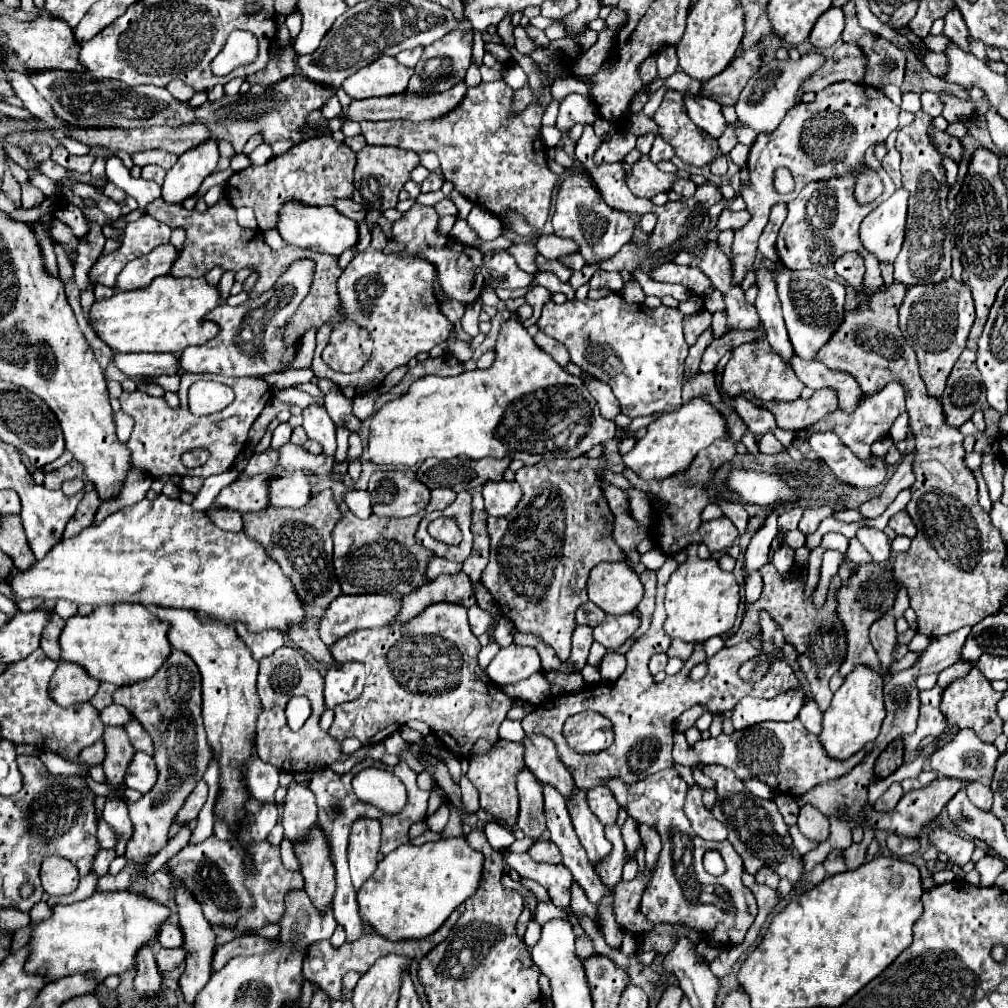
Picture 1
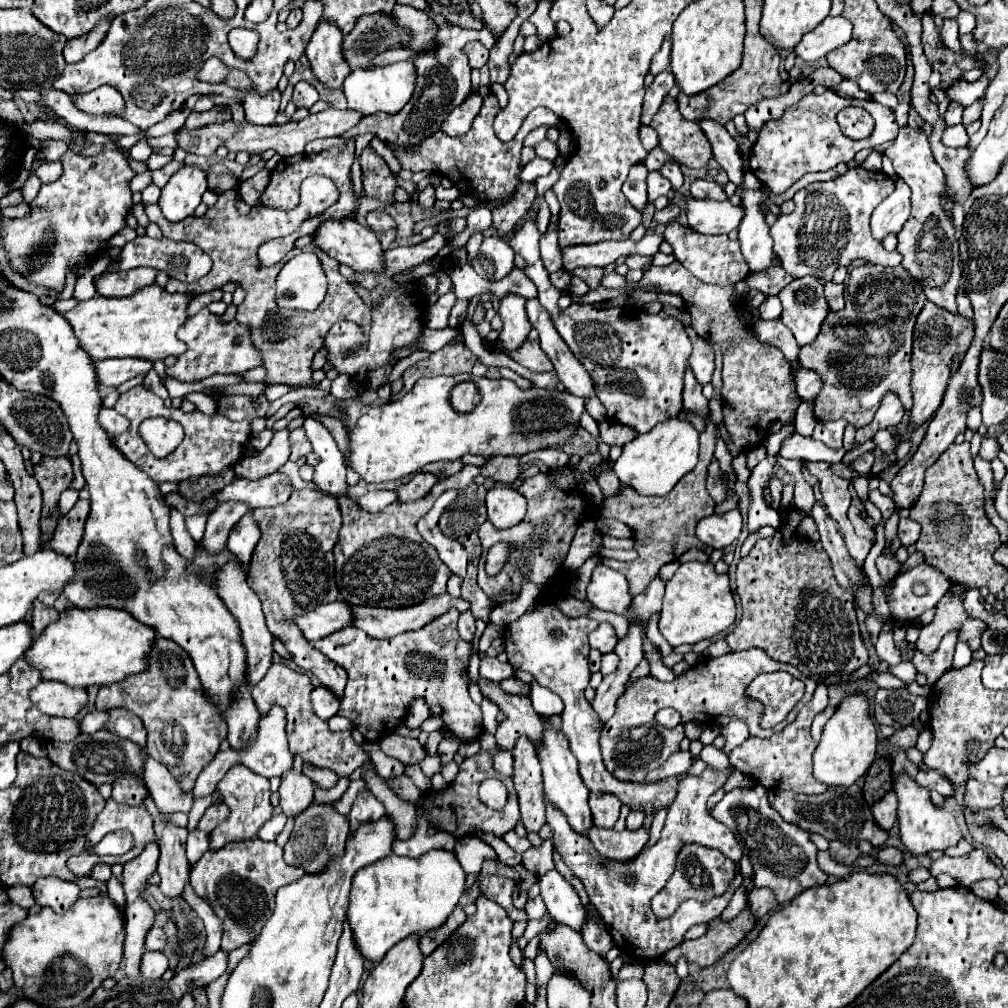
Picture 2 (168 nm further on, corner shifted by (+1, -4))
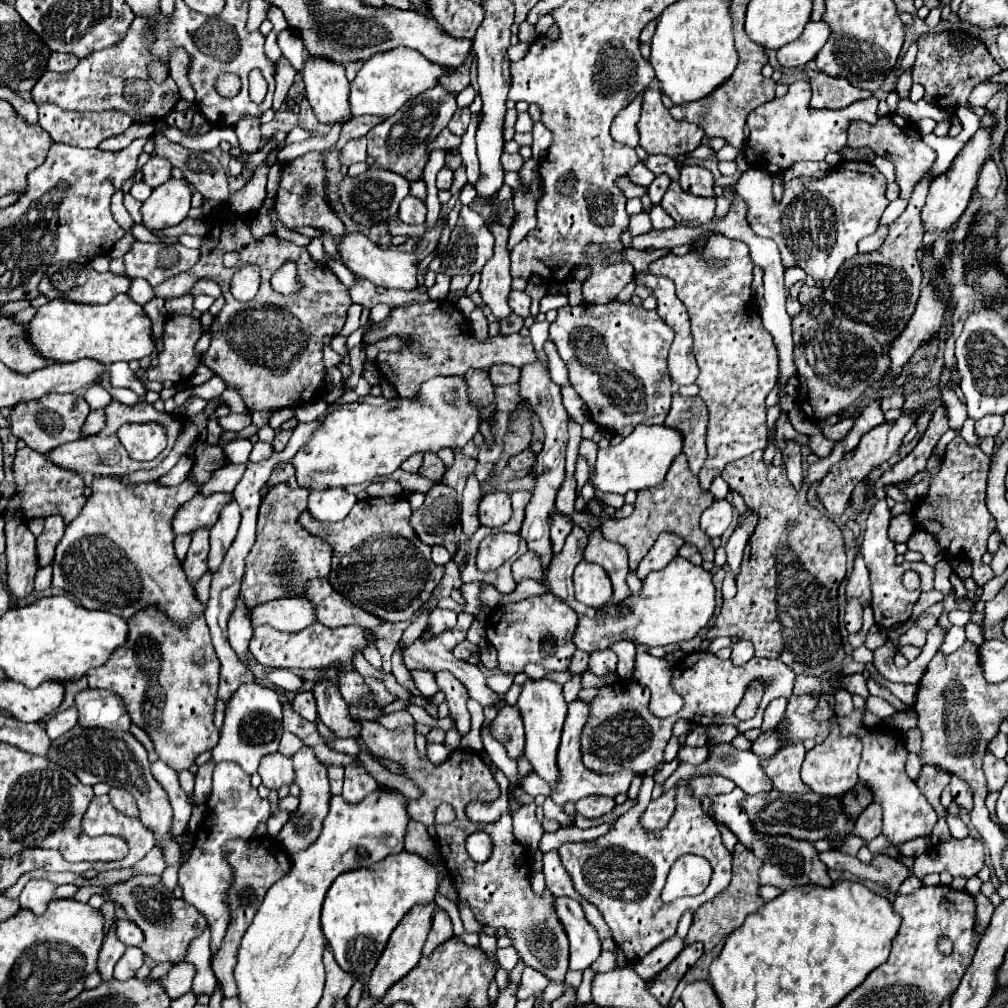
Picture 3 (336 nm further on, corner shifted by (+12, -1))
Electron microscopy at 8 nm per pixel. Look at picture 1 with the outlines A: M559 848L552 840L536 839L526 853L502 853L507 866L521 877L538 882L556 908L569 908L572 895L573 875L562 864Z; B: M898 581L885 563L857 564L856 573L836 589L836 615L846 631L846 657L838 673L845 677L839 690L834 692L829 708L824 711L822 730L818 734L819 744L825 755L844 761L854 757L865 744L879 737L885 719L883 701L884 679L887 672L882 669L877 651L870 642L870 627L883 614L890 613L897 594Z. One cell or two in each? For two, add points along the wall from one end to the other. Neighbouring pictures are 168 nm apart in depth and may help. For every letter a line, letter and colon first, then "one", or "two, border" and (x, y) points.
A: two, border (526, 852), (533, 860), (539, 862), (561, 863)
B: two, border (844, 676), (857, 665), (864, 664), (884, 678)

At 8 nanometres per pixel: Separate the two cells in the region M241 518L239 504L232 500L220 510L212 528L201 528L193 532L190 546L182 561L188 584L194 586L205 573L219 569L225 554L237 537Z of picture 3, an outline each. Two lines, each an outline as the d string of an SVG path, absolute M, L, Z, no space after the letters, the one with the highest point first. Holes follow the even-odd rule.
M235 500L227 502L220 510L215 525L209 530L210 550L208 553L208 568L210 572L219 569L223 558L229 547L237 537L239 524L241 522L239 504Z
M210 528L195 530L191 535L190 546L182 561L184 576L187 576L188 584L195 585L205 573L210 572L208 568L208 553L210 550Z

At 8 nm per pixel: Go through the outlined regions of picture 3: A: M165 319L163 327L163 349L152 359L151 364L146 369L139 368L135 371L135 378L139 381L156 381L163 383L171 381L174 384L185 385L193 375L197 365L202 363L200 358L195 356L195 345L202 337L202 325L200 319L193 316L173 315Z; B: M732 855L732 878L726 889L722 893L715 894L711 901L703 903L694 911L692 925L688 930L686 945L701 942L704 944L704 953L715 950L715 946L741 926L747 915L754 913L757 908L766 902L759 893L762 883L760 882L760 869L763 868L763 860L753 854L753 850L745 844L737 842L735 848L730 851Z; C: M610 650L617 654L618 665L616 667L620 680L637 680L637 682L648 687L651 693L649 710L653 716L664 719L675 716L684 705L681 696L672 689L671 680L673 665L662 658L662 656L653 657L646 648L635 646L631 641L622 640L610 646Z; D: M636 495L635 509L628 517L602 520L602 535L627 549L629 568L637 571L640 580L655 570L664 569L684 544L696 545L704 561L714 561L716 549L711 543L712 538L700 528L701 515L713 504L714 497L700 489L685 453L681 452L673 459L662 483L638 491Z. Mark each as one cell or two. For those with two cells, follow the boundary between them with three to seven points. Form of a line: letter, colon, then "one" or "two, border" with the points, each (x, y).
A: one
B: one
C: two, border (636, 646), (635, 662), (633, 678)
D: two, border (685, 543), (674, 532), (670, 530), (662, 531), (640, 559), (636, 569)

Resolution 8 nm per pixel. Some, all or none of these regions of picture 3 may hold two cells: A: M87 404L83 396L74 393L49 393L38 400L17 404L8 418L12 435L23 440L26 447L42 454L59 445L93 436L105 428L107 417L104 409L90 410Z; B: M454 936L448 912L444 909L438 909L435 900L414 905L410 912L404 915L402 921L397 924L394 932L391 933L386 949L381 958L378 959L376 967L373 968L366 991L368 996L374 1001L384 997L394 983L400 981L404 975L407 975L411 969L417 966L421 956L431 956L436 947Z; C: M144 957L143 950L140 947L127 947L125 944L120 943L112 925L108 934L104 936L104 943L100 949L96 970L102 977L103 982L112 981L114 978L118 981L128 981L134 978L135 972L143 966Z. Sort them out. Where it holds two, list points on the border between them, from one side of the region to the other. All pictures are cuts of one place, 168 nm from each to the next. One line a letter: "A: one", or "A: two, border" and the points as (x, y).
A: two, border (90, 410), (82, 425), (82, 431), (87, 436)
B: two, border (438, 909), (432, 917), (431, 926), (421, 950), (422, 955)
C: two, border (127, 947), (113, 965), (113, 978)

